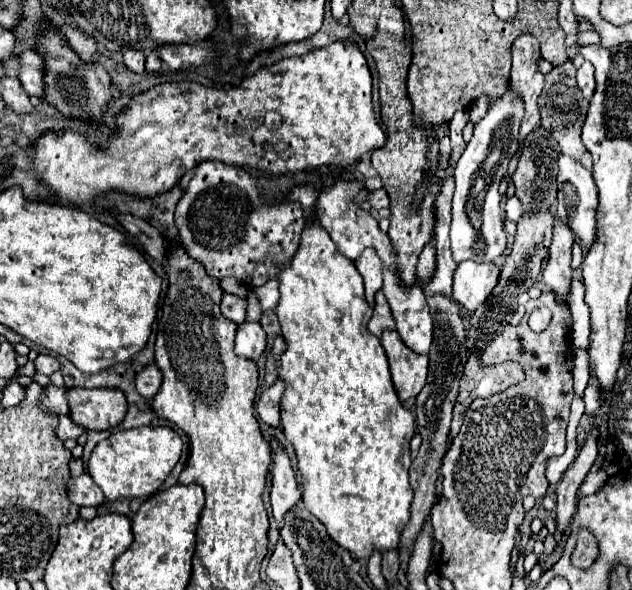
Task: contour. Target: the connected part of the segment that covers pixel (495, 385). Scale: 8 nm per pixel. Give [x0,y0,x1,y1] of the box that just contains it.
[449,354,525,440]

